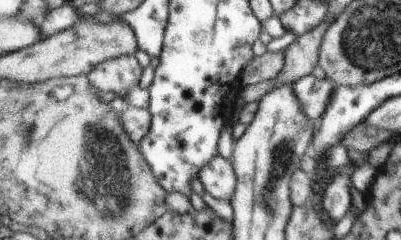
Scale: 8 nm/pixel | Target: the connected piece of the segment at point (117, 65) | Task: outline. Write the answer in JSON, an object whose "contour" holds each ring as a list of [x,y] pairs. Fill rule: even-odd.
{"contour":[[[133,55],[109,58],[88,74],[92,86],[101,92],[115,92],[119,97],[137,86],[142,68]]]}

